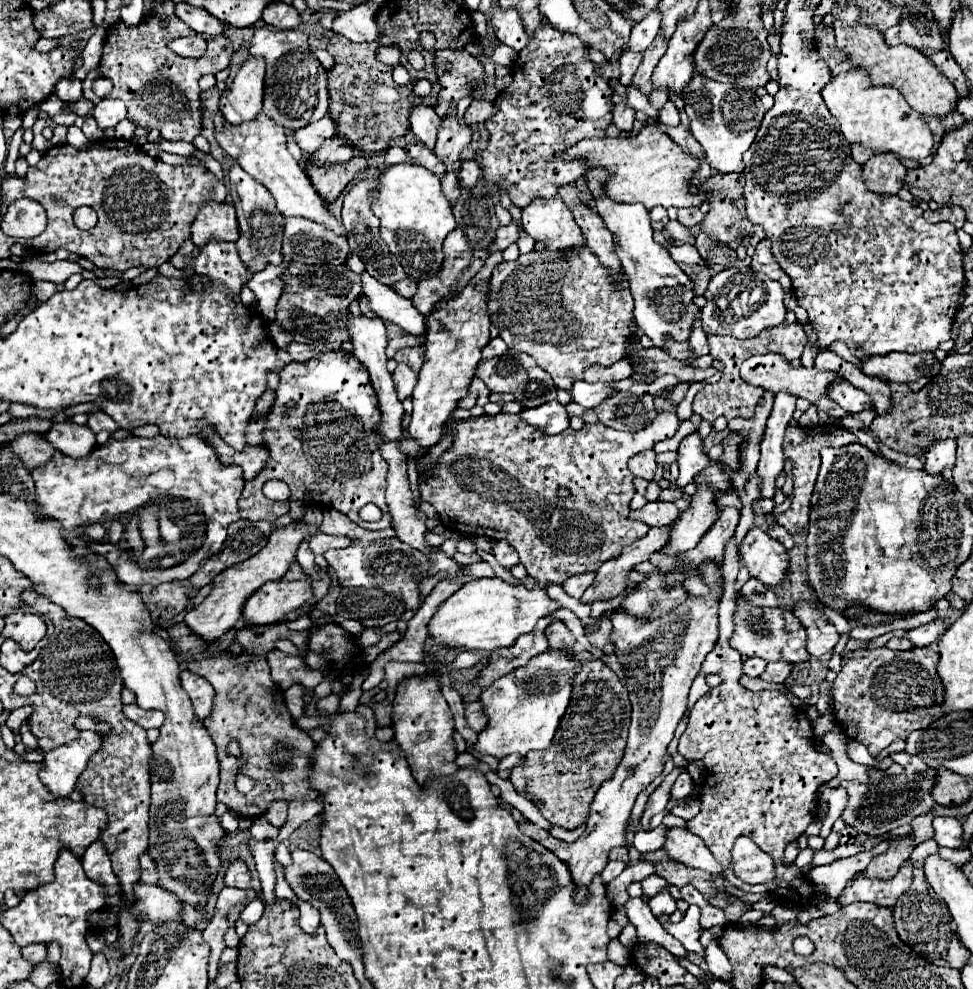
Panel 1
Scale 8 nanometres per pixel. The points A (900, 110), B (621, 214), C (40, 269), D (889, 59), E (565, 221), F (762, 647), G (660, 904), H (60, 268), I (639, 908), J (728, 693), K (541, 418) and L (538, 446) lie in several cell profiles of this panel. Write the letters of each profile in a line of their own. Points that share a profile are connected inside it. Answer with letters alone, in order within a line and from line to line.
A
B
C H
D
E
F
G
I
J
K
L

